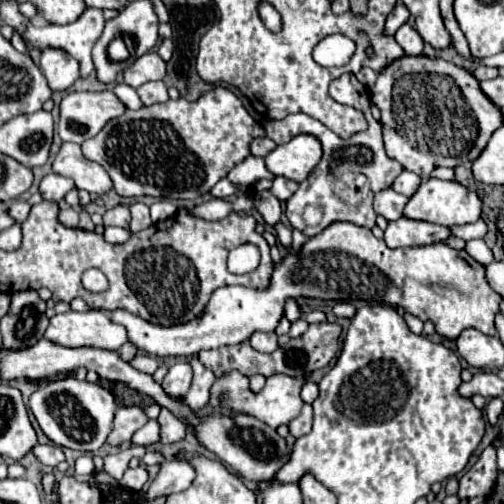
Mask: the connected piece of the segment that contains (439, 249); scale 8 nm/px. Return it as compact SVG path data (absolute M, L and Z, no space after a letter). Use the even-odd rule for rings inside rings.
M347 221L331 223L323 233L309 239L299 253L291 251L285 255L279 267L275 267L271 275L271 287L267 291L257 291L241 285L221 287L213 291L211 301L205 307L205 313L195 321L161 327L151 325L139 315L129 311L111 311L111 319L121 323L127 329L127 337L135 343L141 351L157 355L157 357L195 357L201 349L217 349L223 345L237 345L247 341L255 331L275 331L287 297L317 297L317 299L335 299L335 301L349 301L349 299L363 299L369 303L387 303L393 307L403 307L407 313L419 317L421 321L431 319L435 323L435 331L447 339L457 339L465 327L475 327L485 335L497 335L493 319L499 311L501 297L489 287L485 279L485 267L477 263L467 251L451 249L449 245L429 245L429 247L409 247L409 249L389 249L383 239L377 239L371 229L357 227Z

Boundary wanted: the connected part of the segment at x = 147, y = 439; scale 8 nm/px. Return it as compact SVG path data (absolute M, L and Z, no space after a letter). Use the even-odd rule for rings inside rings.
M151 419L145 427L141 427L139 431L135 431L135 435L131 437L131 443L137 443L137 445L151 445L151 443L157 443L159 439L159 425L155 419Z

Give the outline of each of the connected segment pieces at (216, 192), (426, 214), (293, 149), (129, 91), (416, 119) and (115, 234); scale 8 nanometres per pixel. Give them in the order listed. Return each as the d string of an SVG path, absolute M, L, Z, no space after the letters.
M221 179L213 189L211 189L211 195L217 197L217 199L225 199L225 197L231 197L237 193L237 187L231 185L227 179Z
M429 177L425 183L419 185L415 195L409 199L409 203L403 209L403 215L409 219L419 219L419 221L429 221L437 225L465 225L465 223L475 223L481 217L483 203L477 193L469 193L469 189L457 181L443 181Z
M297 135L289 143L277 145L277 149L265 157L265 163L271 173L301 183L319 163L319 159L319 139L313 135Z
M125 83L115 85L115 87L113 87L113 93L127 105L127 109L141 109L141 107L143 107L143 101L139 99L137 91L135 91L133 87L125 85Z
M425 55L403 57L383 69L377 83L371 87L371 101L381 109L387 155L419 177L429 177L435 167L457 167L465 161L475 161L493 131L503 123L501 111L483 95L473 73L443 59L429 59Z
M105 227L103 237L107 243L125 243L131 237L131 233L121 229L121 227Z

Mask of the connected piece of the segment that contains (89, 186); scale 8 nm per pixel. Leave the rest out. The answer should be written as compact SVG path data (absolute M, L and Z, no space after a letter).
M63 143L59 155L53 161L53 173L69 177L75 181L77 189L85 189L99 197L107 195L113 189L111 177L99 163L83 157L81 147L75 143Z

